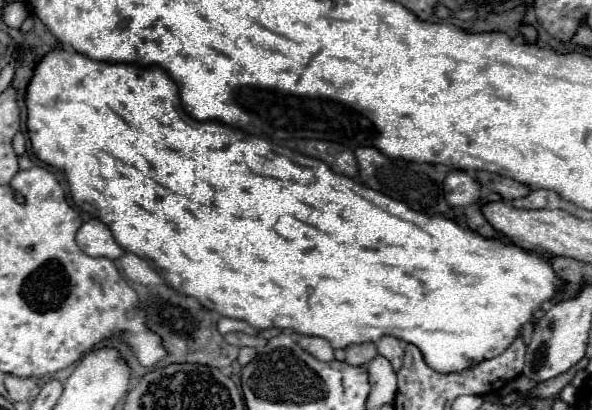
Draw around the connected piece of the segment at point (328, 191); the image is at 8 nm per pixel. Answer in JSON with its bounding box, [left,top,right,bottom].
[26,49,560,373]

